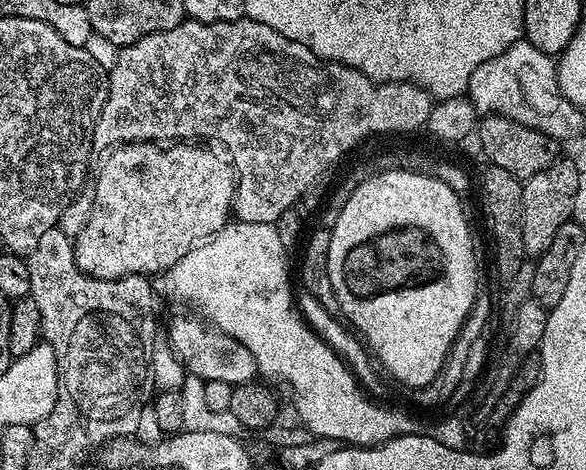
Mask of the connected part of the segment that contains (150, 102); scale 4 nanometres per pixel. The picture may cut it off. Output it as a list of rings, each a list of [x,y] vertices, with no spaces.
[[[246,17],[234,19],[231,23],[202,23],[196,19],[184,18],[173,29],[165,29],[157,33],[149,33],[141,37],[133,45],[122,48],[119,60],[114,69],[109,72],[107,80],[107,100],[101,109],[101,117],[97,117],[95,126],[94,146],[114,149],[125,143],[155,143],[156,141],[207,141],[216,139],[221,146],[227,147],[231,154],[230,166],[237,176],[235,185],[235,201],[233,215],[240,223],[273,223],[278,221],[281,213],[294,208],[307,191],[307,186],[322,173],[326,167],[331,167],[346,151],[351,151],[362,139],[370,135],[399,135],[402,131],[415,131],[426,128],[427,118],[431,112],[433,100],[431,94],[415,83],[373,83],[359,71],[340,63],[329,63],[318,59],[308,47],[297,41],[289,41],[281,37],[269,25],[258,23]]]

